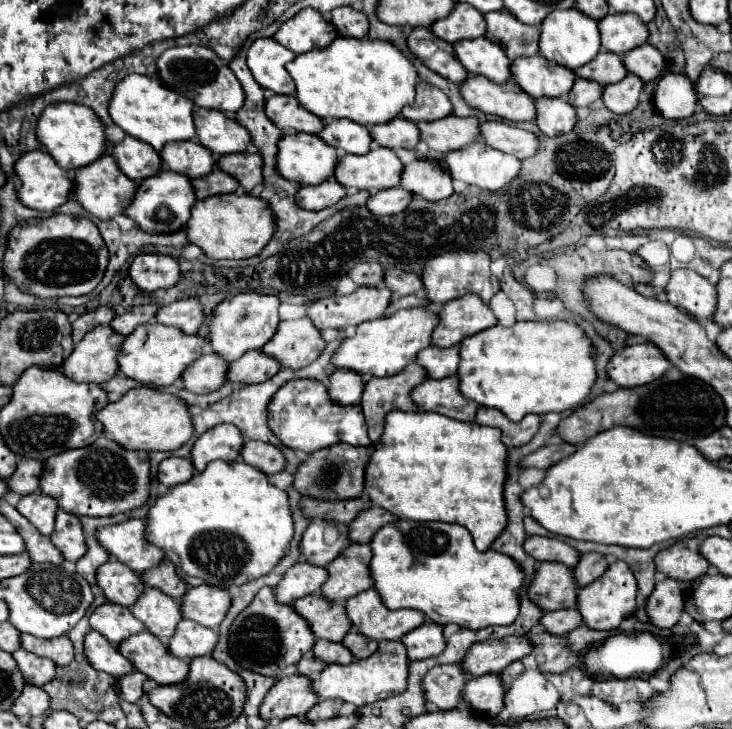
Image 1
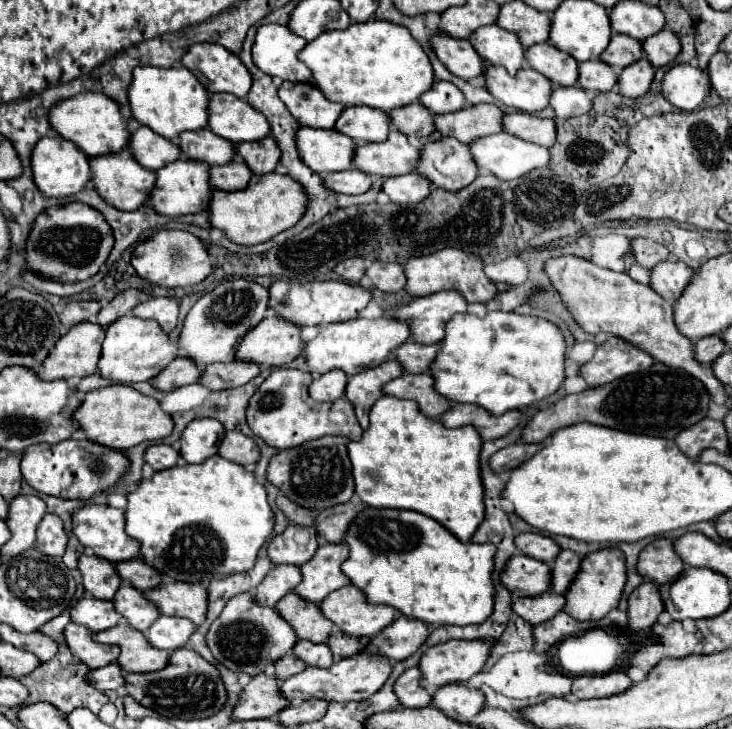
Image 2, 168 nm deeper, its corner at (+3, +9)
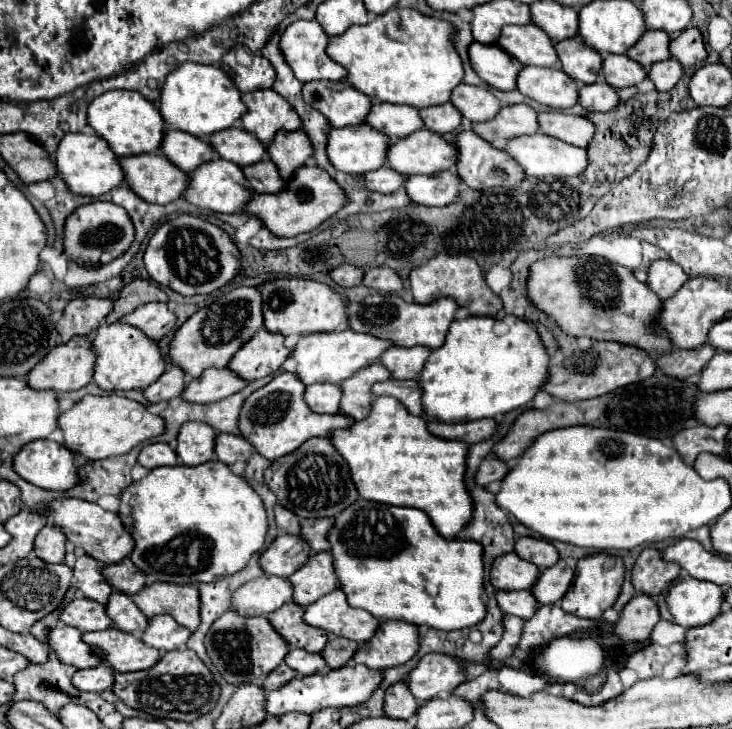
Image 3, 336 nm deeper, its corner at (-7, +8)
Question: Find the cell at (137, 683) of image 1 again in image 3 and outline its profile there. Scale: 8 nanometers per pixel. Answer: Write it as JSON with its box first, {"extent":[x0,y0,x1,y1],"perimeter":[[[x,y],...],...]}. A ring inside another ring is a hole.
{"extent":[71,664,113,692],"perimeter":[[[99,664],[95,668],[85,668],[85,670],[77,670],[75,676],[71,676],[71,684],[75,684],[75,688],[83,690],[83,692],[103,692],[107,688],[111,688],[113,684],[113,670],[107,668],[107,664]]]}

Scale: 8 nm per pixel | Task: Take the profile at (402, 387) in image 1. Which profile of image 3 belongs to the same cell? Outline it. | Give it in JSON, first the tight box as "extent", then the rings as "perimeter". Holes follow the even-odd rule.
{"extent":[339,362,391,420],"perimeter":[[[375,362],[371,366],[361,368],[351,378],[343,380],[339,384],[341,386],[339,412],[353,420],[365,418],[371,410],[371,386],[375,382],[389,380],[389,376],[391,374],[387,372],[387,368],[383,368],[383,364],[379,364],[379,362]]]}

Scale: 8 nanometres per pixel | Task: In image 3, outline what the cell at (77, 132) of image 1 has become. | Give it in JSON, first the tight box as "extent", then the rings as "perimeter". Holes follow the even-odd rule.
{"extent":[89,90,165,156],"perimeter":[[[111,90],[97,96],[89,106],[89,126],[103,136],[117,156],[133,156],[143,152],[159,152],[159,144],[165,132],[165,120],[159,116],[159,108],[145,100],[143,94],[135,90]]]}

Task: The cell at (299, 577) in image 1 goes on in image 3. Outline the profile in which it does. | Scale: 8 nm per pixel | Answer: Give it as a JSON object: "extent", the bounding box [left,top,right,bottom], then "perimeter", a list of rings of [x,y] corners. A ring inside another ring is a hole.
{"extent":[231,574,293,616],"perimeter":[[[267,574],[237,588],[231,596],[231,604],[241,616],[267,616],[287,604],[293,598],[291,594],[293,586],[287,578]]]}

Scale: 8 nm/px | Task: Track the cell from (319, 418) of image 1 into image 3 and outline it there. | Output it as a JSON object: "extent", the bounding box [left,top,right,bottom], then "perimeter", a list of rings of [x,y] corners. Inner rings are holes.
{"extent":[239,372,351,460],"perimeter":[[[291,372],[277,374],[267,386],[259,388],[255,394],[251,394],[241,408],[239,416],[239,432],[241,438],[249,440],[249,444],[267,460],[277,460],[279,456],[285,456],[287,452],[293,452],[299,448],[305,440],[315,436],[325,436],[331,430],[337,428],[349,428],[351,418],[343,414],[315,414],[309,410],[309,406],[303,402],[305,386],[299,382],[299,378]]]}

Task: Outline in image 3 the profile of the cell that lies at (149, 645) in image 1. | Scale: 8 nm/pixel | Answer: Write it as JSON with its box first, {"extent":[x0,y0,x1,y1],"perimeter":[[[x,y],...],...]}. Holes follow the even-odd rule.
{"extent":[83,628,159,672],"perimeter":[[[107,628],[101,632],[83,632],[83,640],[99,652],[99,656],[115,672],[135,672],[151,668],[159,660],[159,652],[143,644],[133,634],[125,634],[117,628]]]}

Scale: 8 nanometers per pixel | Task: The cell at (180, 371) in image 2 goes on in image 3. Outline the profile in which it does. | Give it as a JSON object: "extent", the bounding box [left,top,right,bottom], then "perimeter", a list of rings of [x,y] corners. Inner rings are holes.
{"extent":[143,366,185,404],"perimeter":[[[167,366],[167,370],[159,376],[159,380],[155,380],[147,392],[143,390],[143,396],[155,404],[161,400],[171,400],[177,398],[185,388],[185,374],[181,372],[181,368],[177,366]]]}

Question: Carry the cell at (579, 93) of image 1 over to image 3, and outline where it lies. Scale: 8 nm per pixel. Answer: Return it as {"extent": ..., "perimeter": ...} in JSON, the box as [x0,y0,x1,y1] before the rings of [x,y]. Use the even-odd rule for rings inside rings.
{"extent":[603,54,647,88],"perimeter":[[[607,54],[603,60],[605,82],[613,88],[635,86],[647,78],[647,70],[625,54]]]}

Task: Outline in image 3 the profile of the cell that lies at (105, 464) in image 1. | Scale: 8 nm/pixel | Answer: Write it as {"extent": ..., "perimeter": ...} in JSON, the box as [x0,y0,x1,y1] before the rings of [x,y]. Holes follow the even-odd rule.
{"extent":[13,440,77,492],"perimeter":[[[35,440],[35,444],[27,444],[27,448],[23,448],[23,452],[15,454],[15,458],[13,458],[13,470],[23,480],[27,480],[29,484],[35,484],[35,486],[47,488],[47,490],[65,492],[65,490],[69,490],[69,488],[73,488],[77,484],[77,468],[73,464],[73,458],[75,458],[75,454],[71,454],[59,442]]]}

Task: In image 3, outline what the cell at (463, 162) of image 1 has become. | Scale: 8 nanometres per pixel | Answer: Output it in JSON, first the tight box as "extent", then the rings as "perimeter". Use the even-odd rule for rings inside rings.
{"extent":[505,132,587,178],"perimeter":[[[543,132],[531,134],[531,136],[519,136],[509,140],[505,146],[505,152],[509,152],[527,172],[527,176],[557,176],[557,178],[567,178],[567,176],[579,176],[585,166],[587,166],[587,150],[571,146],[567,142],[561,142],[557,138],[551,138]]]}

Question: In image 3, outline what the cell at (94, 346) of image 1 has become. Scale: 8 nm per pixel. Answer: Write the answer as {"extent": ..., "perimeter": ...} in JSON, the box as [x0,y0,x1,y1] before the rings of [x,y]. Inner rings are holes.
{"extent":[27,336,95,392],"perimeter":[[[85,336],[73,338],[67,344],[55,346],[29,374],[27,374],[27,386],[33,390],[53,390],[53,392],[69,392],[79,390],[87,386],[93,378],[93,364],[95,356],[91,350],[91,340]]]}

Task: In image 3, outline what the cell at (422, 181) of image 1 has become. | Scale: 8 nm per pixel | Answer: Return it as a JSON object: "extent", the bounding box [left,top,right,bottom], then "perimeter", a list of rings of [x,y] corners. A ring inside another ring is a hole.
{"extent":[457,130,525,190],"perimeter":[[[473,130],[461,132],[461,138],[457,140],[457,150],[459,150],[459,176],[473,190],[483,190],[483,188],[493,188],[493,186],[517,188],[525,180],[525,172],[523,168],[517,166],[515,158],[511,158],[505,150],[495,148],[491,142],[483,140]],[[517,174],[519,174],[519,180],[517,180]]]}

